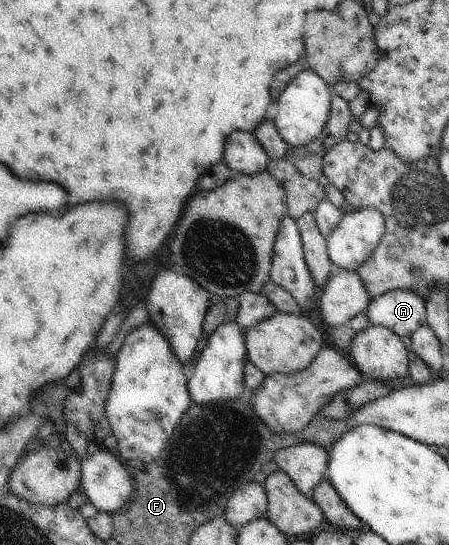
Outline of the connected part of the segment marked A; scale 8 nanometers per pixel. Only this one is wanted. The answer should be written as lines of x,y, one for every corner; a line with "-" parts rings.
393,289
375,297
366,311
372,325
390,328
405,340
424,324
426,302
413,289

